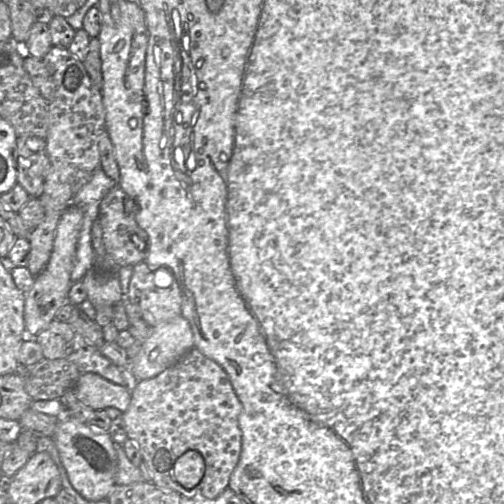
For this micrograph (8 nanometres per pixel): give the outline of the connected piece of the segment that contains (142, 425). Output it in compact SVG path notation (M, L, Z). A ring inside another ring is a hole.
M193 347L175 364L157 376L141 380L132 391L129 407L122 413L128 439L135 442L142 460L153 475L152 483L163 490L172 490L187 498L203 496L217 498L229 487L230 478L239 462L241 453L240 430L241 404L226 372L213 360ZM189 450L198 451L205 462L205 473L201 482L193 489L183 488L174 479L173 467L176 460Z

